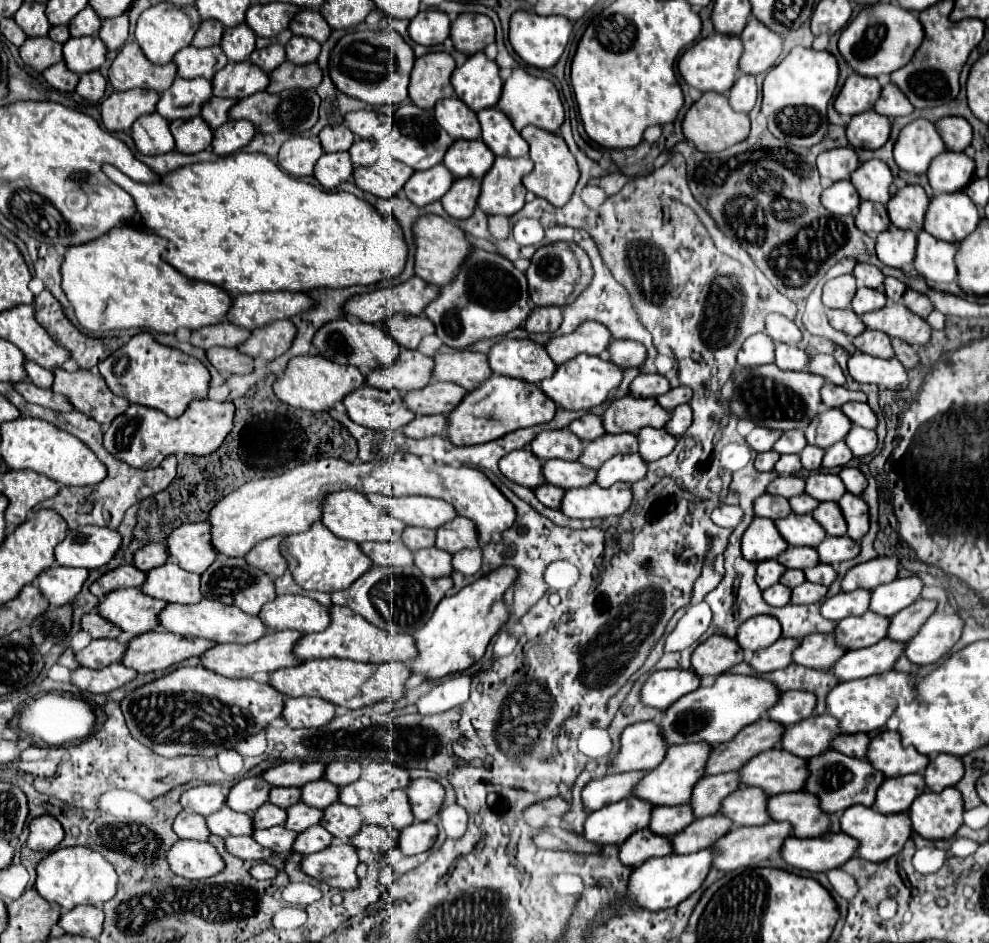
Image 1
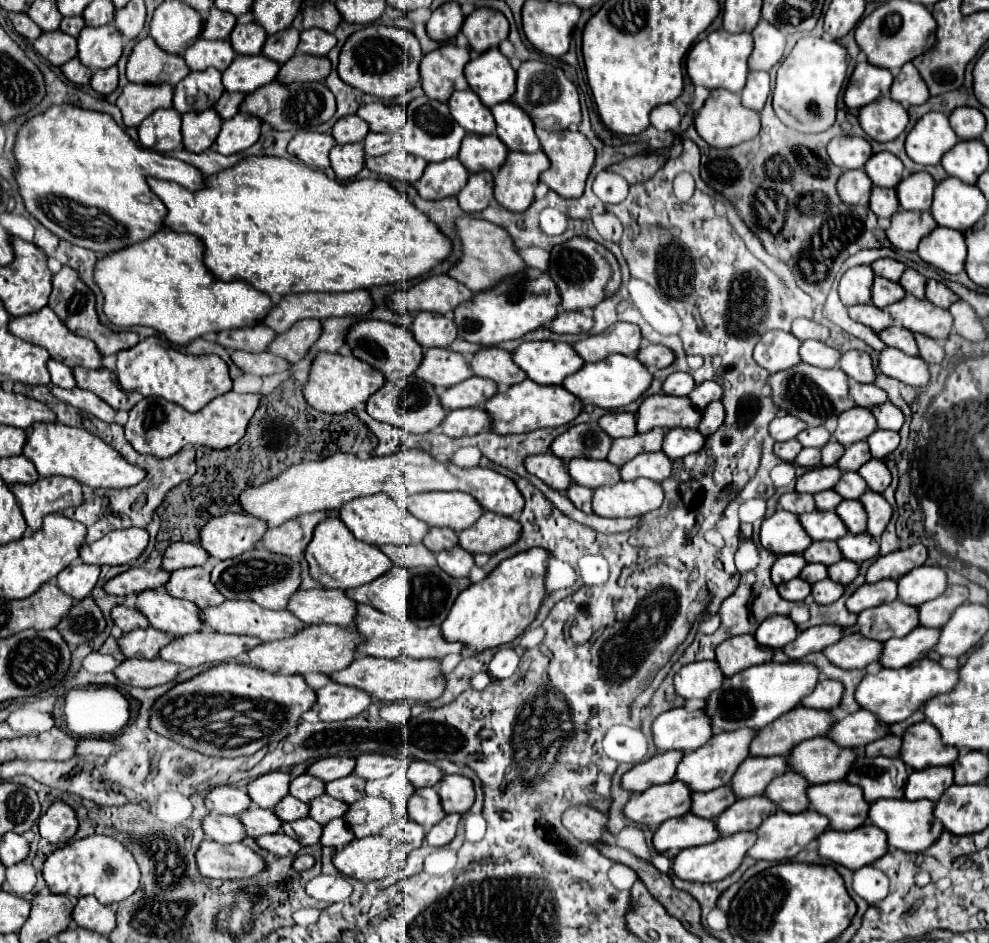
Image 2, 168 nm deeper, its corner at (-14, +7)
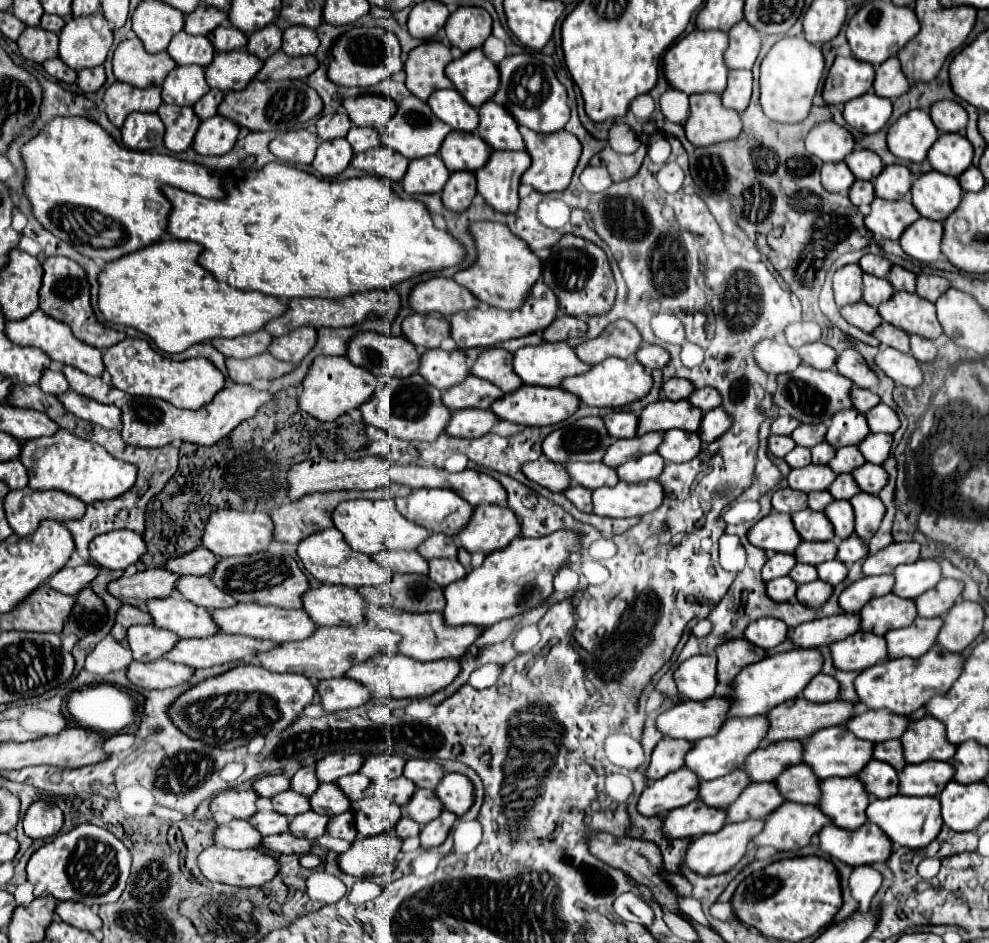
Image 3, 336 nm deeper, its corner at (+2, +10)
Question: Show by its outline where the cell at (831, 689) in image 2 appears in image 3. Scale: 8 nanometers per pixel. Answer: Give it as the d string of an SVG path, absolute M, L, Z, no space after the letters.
M818 673L802 691L802 695L808 701L814 703L828 703L828 701L836 701L840 695L840 683L832 677L832 675L824 675Z

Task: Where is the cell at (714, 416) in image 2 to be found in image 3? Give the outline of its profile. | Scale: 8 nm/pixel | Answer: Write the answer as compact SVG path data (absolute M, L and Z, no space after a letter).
M718 407L718 409L712 409L704 415L698 435L704 443L712 443L712 441L718 441L730 427L732 427L732 417L724 409Z

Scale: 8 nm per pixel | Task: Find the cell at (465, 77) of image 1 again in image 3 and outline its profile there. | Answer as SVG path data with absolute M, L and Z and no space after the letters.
M472 49L460 59L448 63L446 77L472 107L480 107L488 101L500 85L500 71L482 49Z

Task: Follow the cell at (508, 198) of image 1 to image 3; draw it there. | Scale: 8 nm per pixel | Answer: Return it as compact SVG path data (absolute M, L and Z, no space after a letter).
M492 151L488 163L476 171L478 193L492 209L514 213L518 209L520 177L528 167L528 151Z

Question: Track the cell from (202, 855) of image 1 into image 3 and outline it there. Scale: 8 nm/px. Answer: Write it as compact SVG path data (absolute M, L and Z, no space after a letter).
M208 847L200 859L200 869L206 879L236 887L260 887L274 879L280 863L262 851L236 851L226 847Z

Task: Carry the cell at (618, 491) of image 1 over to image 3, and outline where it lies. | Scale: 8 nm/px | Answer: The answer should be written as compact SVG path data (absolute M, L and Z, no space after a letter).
M620 481L614 487L600 487L592 493L594 513L602 517L642 517L658 509L664 501L664 489L658 481L628 485Z

